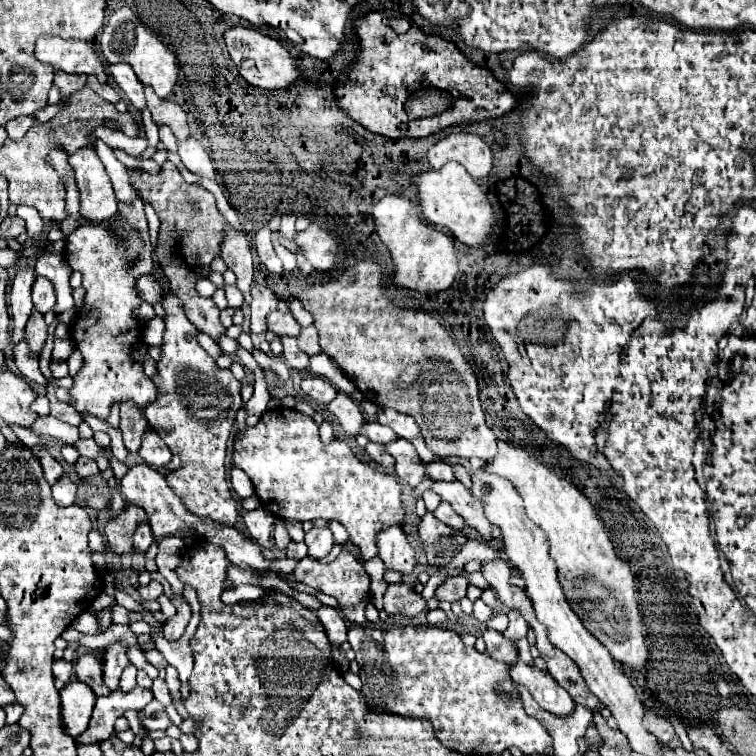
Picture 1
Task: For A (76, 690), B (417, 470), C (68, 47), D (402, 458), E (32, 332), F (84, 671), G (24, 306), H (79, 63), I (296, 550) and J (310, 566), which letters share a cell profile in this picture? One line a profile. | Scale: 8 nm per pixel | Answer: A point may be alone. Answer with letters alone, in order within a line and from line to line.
A
B D
C H
E
F
G
I
J

